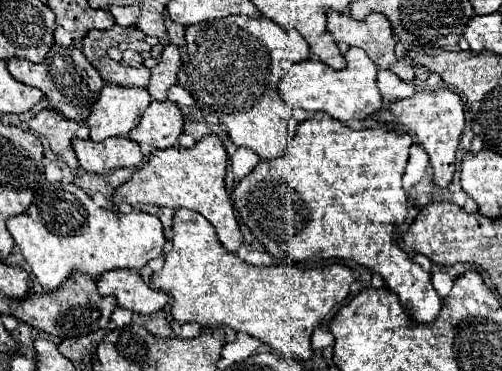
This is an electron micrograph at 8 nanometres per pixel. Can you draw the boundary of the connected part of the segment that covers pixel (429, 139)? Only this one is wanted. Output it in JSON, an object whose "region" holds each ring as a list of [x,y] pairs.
{"region":[[[435,89],[435,91],[419,91],[413,97],[401,99],[391,103],[387,109],[375,113],[377,121],[397,121],[401,123],[411,135],[417,137],[425,153],[429,155],[433,167],[433,183],[437,187],[447,187],[455,173],[455,159],[457,147],[463,133],[463,103],[461,97],[449,89]]]}

